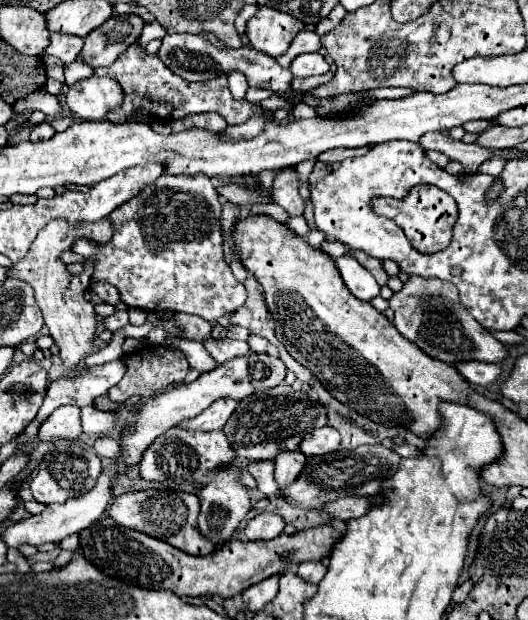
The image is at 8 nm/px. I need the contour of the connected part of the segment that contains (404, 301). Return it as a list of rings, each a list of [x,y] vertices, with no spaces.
[[[408,278],[404,288],[390,298],[390,308],[394,312],[394,326],[398,332],[436,360],[458,364],[472,360],[502,362],[508,358],[508,346],[498,342],[468,314],[468,310],[464,310],[452,282],[440,282],[436,278]]]

